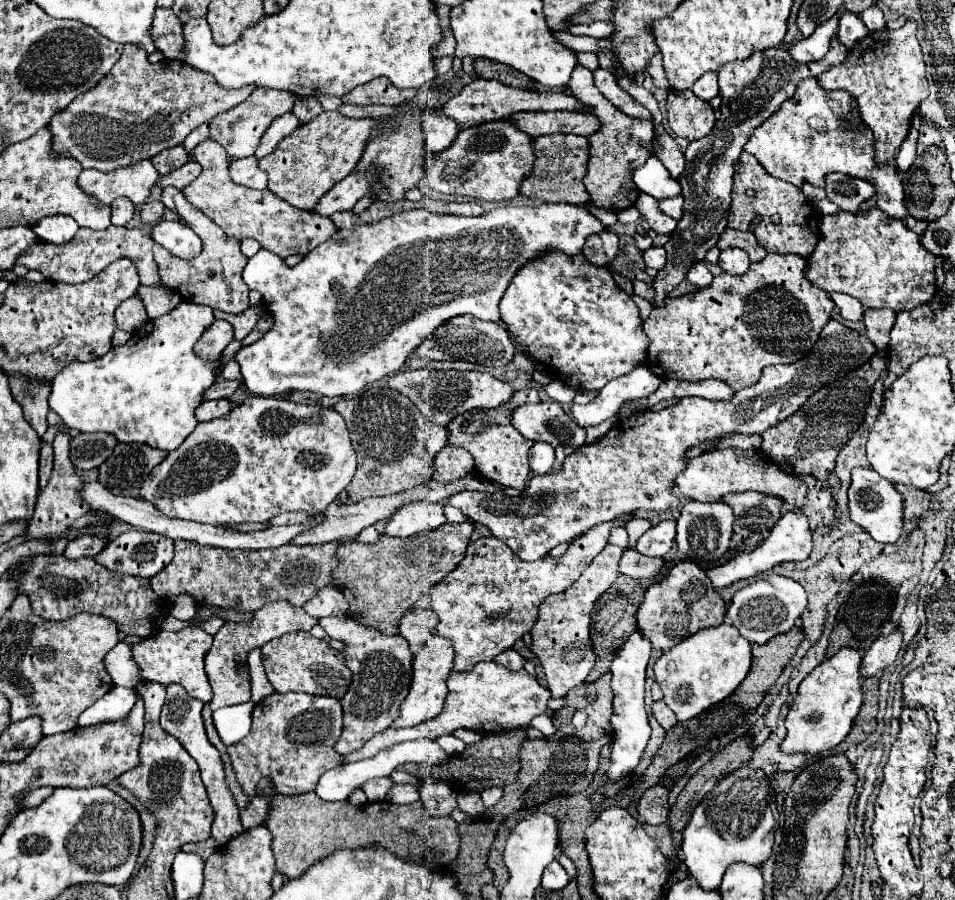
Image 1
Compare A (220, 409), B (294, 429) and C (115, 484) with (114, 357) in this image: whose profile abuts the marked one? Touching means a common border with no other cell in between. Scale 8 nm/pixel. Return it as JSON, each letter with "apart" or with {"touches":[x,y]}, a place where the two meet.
{"A":{"touches":[195,410]},"B":{"touches":[184,439]},"C":{"touches":[144,443]}}

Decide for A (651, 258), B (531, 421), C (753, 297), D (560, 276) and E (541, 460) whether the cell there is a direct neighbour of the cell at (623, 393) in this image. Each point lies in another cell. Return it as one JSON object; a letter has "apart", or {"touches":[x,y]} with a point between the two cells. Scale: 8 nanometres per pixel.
{"A":"apart","B":{"touches":[575,420]},"C":{"touches":[654,372]},"D":{"touches":[621,375]},"E":"apart"}

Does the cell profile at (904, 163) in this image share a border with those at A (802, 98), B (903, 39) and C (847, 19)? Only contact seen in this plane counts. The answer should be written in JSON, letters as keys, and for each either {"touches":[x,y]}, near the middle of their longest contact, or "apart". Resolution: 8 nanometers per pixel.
{"A":{"touches":[897,167]},"B":{"touches":[902,142]},"C":"apart"}

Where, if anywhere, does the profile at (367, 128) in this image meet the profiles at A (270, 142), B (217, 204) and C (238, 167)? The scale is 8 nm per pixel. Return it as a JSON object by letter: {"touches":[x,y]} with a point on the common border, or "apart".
{"A":{"touches":[279,142]},"B":{"touches":[288,202]},"C":{"touches":[265,171]}}

